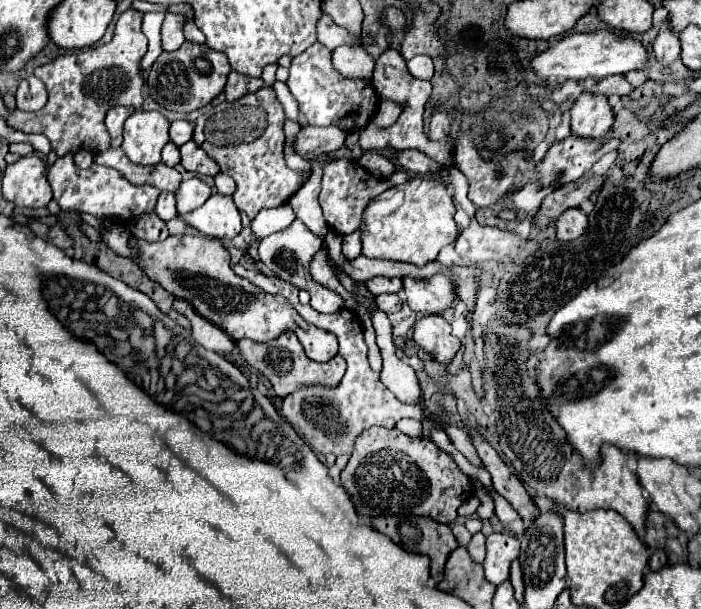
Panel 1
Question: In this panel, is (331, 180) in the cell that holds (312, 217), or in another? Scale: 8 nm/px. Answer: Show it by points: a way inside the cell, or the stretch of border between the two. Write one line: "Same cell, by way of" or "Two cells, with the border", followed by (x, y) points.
Two cells, with the border (322, 163), (322, 186), (321, 191), (319, 192), (318, 201), (320, 207), (322, 208), (324, 219), (326, 220), (327, 226), (329, 226), (329, 228)

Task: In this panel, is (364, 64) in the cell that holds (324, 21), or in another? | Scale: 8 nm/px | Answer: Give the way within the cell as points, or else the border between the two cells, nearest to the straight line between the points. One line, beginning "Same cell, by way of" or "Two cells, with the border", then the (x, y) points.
Two cells, with the border (330, 53), (334, 49), (336, 49), (336, 47), (353, 44)

